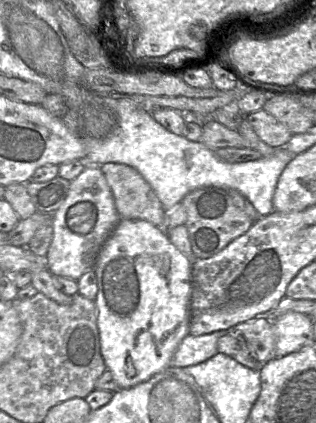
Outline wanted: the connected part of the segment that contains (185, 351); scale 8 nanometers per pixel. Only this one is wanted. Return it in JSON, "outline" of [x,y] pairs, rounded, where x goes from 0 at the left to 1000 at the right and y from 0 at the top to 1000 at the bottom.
{"outline":[[[725,778],[630,794],[592,792],[554,830],[538,868],[589,868],[658,851],[690,835],[693,799],[722,787]]]}

